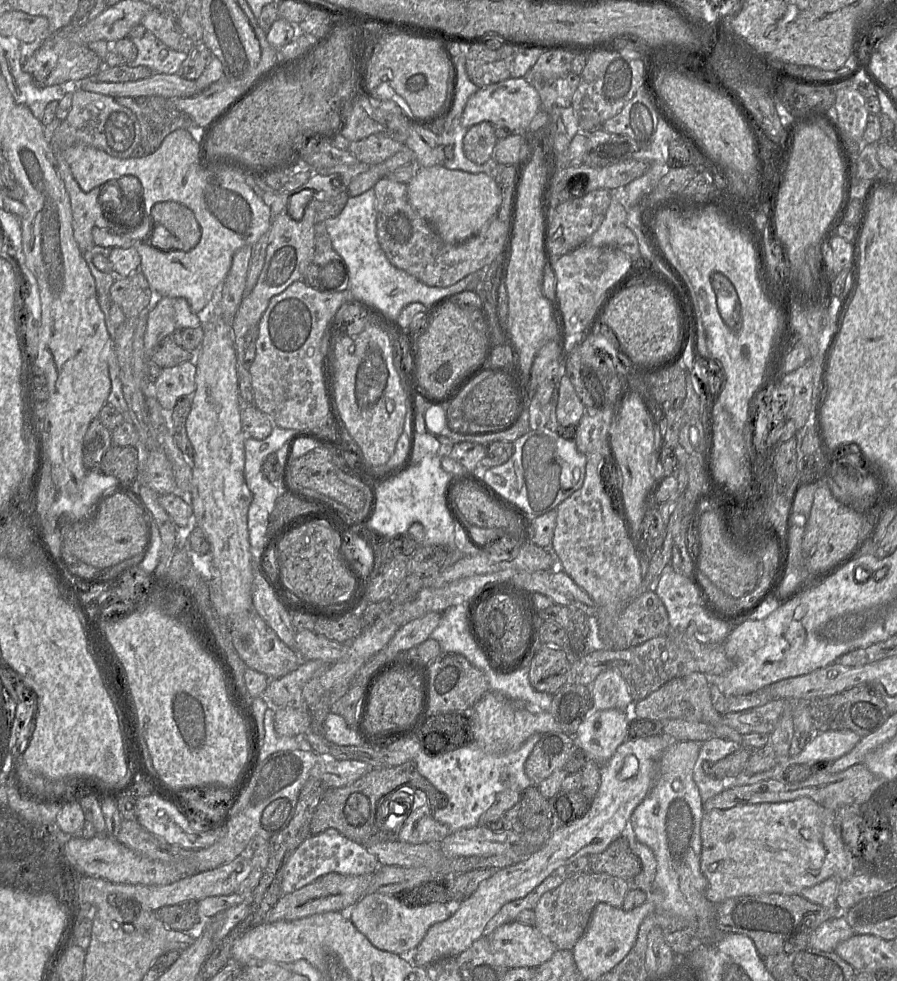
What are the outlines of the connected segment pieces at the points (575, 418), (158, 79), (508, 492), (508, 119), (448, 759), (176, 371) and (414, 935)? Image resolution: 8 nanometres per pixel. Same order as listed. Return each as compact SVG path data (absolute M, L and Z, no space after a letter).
M562 364L556 406L557 419L562 426L577 425L584 413L585 406L579 398L570 378L563 372Z
M154 74L132 82L97 82L95 76L78 82L81 90L113 98L161 96L165 98L187 98L200 93L195 81L185 80L177 74Z
M548 428L529 430L519 437L514 443L514 453L504 464L488 469L484 473L475 472L483 477L497 493L514 502L525 510L531 518L535 518L553 509L579 490L585 479L586 455L581 453L574 440L561 437L557 432Z
M510 77L506 80L479 87L469 97L462 113L462 125L470 128L475 124L489 122L497 127L506 127L529 137L536 144L547 146L551 152L565 153L570 145L561 119L561 108L550 109L550 116L543 108L540 93L525 78Z
M535 733L517 750L503 755L487 753L474 744L437 756L420 750L414 763L445 802L443 811L436 812L434 818L446 825L450 832L472 828L479 825L482 815L494 804L501 792L506 789L523 792L532 786L533 783L525 772L525 763L540 738L541 733Z
M194 362L164 368L155 382L156 398L167 411L172 411L176 403L184 396L195 391L196 366Z
M369 893L362 896L348 911L348 918L356 929L377 949L399 956L407 956L422 941L435 923L448 919L455 911L454 903L432 903L421 907L408 907L394 895Z

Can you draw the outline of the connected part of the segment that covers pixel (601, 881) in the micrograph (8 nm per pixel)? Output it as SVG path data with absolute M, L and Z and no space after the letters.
M591 870L570 876L563 883L542 895L533 909L534 927L548 937L557 950L572 950L585 932L592 911L598 903L622 908L624 898L631 889L630 883L622 878Z

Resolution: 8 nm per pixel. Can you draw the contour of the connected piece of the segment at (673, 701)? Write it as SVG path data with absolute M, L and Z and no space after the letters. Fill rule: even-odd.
M701 672L676 677L645 699L634 703L634 717L650 719L652 721L665 721L669 719L683 719L706 723L715 732L715 737L735 741L742 745L742 734L723 723L723 715L719 713L712 702L710 679Z

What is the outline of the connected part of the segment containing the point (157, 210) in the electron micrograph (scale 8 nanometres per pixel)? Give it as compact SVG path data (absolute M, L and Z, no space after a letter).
M158 202L151 209L155 231L165 235L165 241L172 240L169 248L189 251L200 241L201 229L194 213L178 202Z

